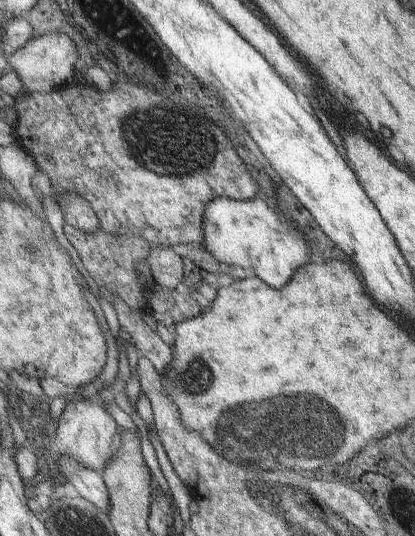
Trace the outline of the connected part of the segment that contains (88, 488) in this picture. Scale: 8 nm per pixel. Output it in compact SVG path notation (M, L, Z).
M63 455L61 469L63 469L63 475L67 477L67 481L75 486L81 496L89 499L104 511L109 512L113 509L103 472L97 471L93 467L85 467L83 463L79 463L77 459L73 459L69 455Z

